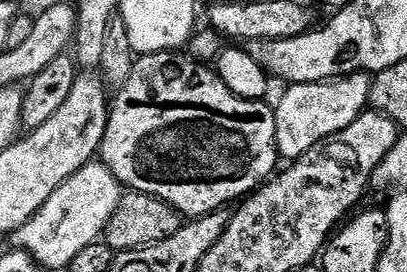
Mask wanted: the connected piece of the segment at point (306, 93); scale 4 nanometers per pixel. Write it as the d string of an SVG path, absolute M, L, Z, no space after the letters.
M348 73L346 77L337 77L334 81L287 85L279 102L273 105L275 146L280 158L287 163L297 161L329 135L349 127L349 123L356 121L368 108L372 80L372 74L369 73Z

